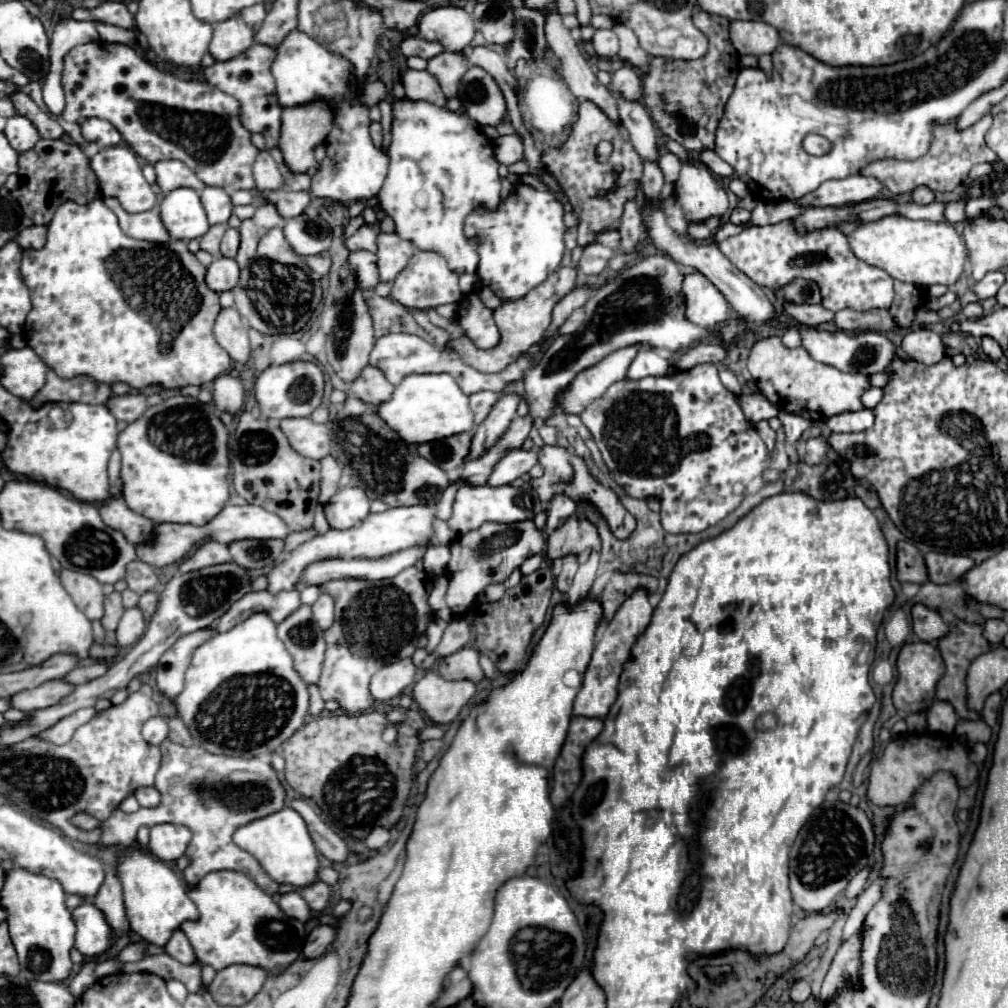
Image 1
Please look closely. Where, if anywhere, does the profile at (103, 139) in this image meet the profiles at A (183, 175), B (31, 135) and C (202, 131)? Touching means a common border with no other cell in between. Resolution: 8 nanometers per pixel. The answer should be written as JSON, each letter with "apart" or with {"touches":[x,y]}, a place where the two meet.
{"A":"apart","B":"apart","C":{"touches":[109,122]}}

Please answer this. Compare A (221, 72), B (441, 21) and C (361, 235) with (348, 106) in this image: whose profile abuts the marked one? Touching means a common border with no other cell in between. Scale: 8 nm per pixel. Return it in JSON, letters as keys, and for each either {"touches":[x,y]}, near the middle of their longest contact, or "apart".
{"A":{"touches":[274,78]},"B":"apart","C":"apart"}

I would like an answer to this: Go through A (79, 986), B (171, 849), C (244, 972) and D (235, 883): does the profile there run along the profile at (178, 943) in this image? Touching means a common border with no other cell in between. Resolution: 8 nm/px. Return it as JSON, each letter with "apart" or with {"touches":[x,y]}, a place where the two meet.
{"A":"apart","B":"apart","C":"apart","D":{"touches":[189,942]}}

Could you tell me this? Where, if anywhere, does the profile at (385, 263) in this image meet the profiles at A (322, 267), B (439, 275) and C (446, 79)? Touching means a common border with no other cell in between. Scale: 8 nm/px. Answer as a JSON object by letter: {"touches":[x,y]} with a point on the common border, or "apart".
{"A":"apart","B":{"touches":[405,265]},"C":"apart"}

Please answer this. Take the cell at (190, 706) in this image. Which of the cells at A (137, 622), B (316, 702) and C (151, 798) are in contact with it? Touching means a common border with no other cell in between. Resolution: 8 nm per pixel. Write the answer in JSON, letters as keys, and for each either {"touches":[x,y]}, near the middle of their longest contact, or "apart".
{"A":"apart","B":{"touches":[308,699]},"C":"apart"}

